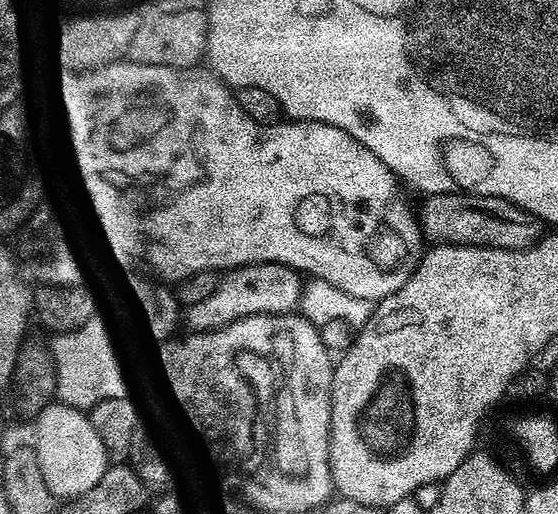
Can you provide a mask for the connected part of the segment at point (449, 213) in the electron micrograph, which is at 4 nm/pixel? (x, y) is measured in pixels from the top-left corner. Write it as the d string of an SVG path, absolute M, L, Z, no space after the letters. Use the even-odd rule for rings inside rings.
M439 190L427 195L426 205L420 211L420 223L425 235L434 239L434 242L444 244L483 244L485 248L529 248L535 240L539 239L539 225L532 219L530 212L520 206L516 206L510 200L499 196L481 196L475 192L461 190Z

